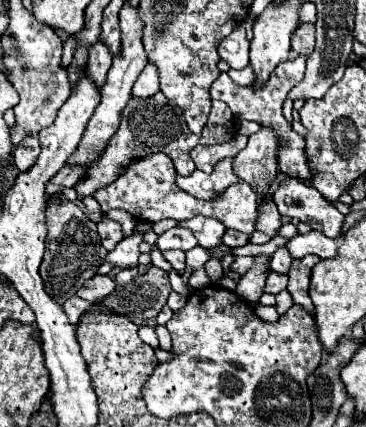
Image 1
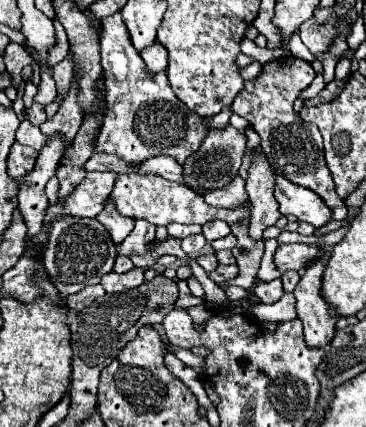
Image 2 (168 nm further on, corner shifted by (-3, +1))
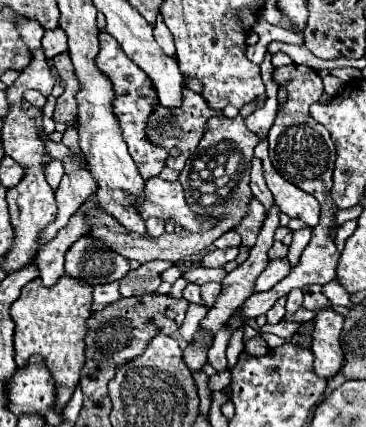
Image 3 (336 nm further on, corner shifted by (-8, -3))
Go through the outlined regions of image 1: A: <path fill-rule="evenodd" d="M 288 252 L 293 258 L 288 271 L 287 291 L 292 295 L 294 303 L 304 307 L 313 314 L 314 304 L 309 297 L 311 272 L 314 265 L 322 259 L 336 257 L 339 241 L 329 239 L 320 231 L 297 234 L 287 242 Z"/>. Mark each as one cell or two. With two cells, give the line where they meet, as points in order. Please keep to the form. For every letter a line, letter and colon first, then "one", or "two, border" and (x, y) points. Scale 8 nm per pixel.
A: two, border (293, 260), (307, 253), (316, 255), (320, 260)

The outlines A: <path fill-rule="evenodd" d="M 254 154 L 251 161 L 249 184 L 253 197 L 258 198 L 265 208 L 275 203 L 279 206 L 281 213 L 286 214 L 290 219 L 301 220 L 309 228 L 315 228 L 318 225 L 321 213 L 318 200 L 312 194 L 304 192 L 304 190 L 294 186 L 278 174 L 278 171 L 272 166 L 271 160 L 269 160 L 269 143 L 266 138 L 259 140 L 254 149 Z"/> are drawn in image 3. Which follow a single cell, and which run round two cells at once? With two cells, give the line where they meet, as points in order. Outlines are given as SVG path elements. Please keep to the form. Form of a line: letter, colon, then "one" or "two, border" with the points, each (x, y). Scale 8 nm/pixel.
A: two, border (255, 154), (262, 163), (263, 179), (275, 202)

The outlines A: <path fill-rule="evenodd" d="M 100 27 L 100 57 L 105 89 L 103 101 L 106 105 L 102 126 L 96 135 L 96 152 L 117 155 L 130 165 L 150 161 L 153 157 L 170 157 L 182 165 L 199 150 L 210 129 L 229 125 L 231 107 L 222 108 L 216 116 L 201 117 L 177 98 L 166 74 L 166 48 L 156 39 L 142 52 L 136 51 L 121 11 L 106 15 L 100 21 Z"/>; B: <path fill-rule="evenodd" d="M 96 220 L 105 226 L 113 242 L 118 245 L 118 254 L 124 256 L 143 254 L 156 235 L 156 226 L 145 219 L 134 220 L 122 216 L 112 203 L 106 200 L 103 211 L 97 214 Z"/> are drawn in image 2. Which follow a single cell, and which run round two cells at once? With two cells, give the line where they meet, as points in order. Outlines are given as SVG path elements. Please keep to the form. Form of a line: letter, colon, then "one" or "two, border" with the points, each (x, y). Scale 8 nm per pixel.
A: two, border (140, 53), (139, 55), (149, 71), (165, 71)
B: two, border (135, 221), (132, 230), (118, 245)

